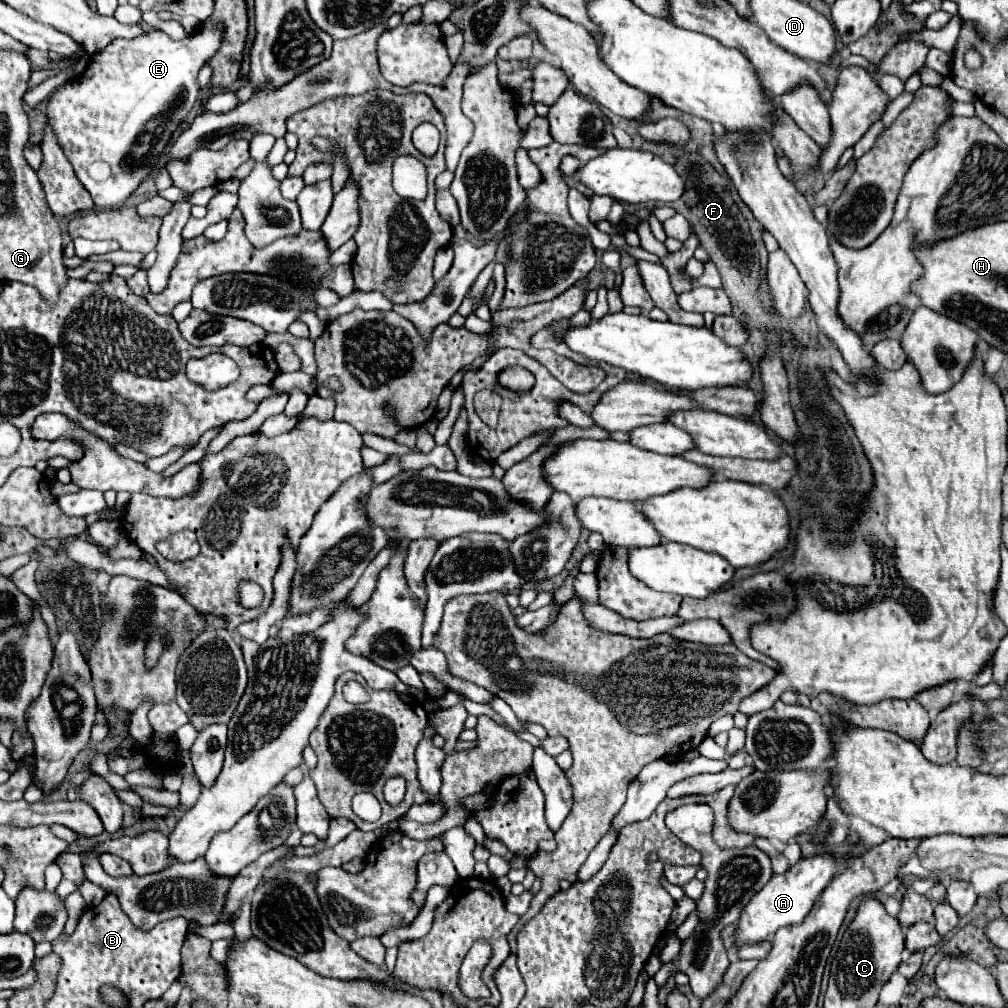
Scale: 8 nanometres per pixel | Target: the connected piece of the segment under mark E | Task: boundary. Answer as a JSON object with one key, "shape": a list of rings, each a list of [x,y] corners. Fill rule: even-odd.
{"shape":[[[206,19],[198,33],[186,35],[180,41],[172,41],[162,31],[148,31],[136,39],[114,39],[104,51],[96,53],[86,71],[58,87],[46,105],[46,117],[54,135],[74,167],[76,177],[92,195],[98,207],[120,207],[132,191],[150,175],[158,155],[168,145],[176,127],[186,119],[194,107],[200,87],[198,71],[214,57],[222,43],[224,27],[214,19]],[[152,121],[158,121],[156,129],[148,129]]]}

